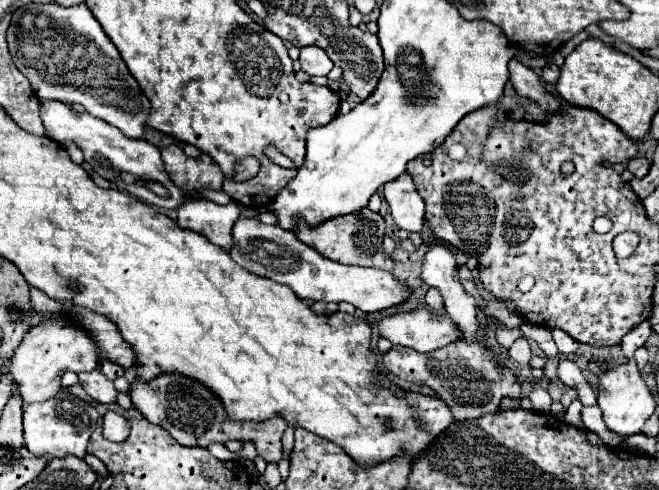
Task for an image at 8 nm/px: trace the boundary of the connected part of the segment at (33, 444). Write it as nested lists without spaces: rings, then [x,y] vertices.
[[[65,395],[47,399],[41,403],[23,405],[25,445],[33,455],[41,455],[41,457],[75,455],[75,457],[83,459],[87,453],[87,441],[95,429],[97,417],[99,417],[97,411],[89,403],[85,403],[77,397],[65,397]]]

